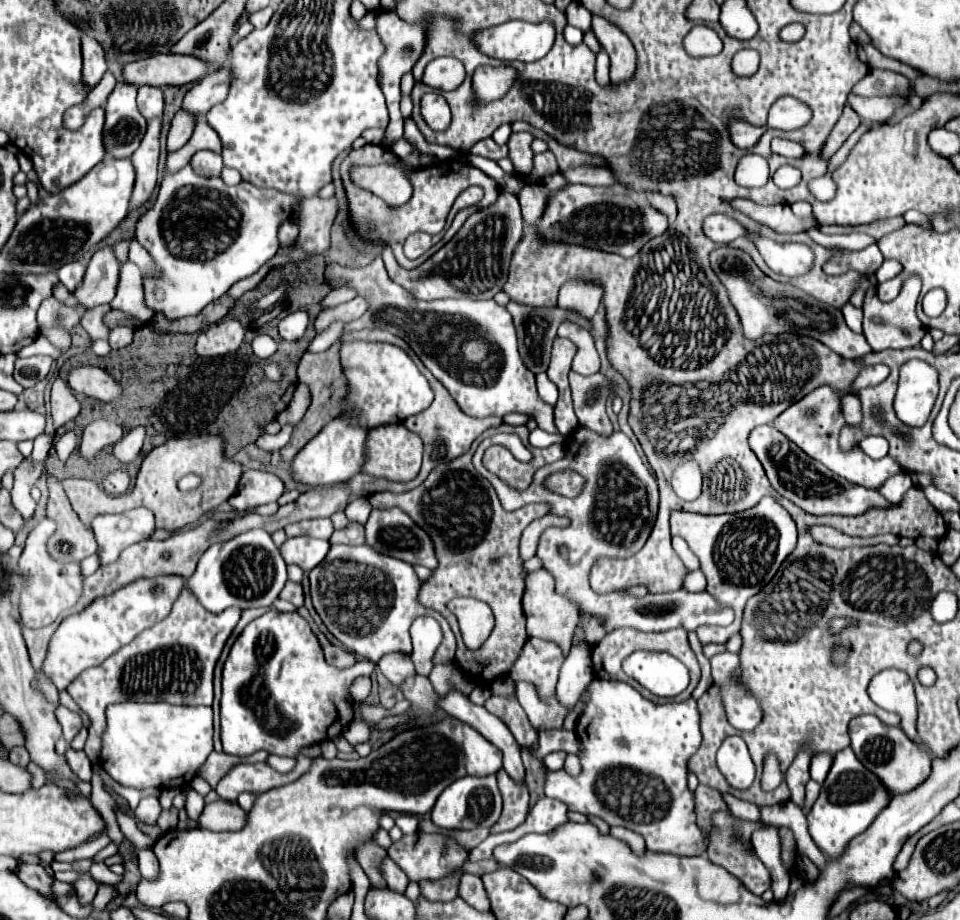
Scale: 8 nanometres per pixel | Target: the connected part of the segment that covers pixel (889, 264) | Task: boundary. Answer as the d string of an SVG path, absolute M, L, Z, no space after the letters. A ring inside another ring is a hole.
M885 261L885 263L875 271L875 279L877 279L877 283L885 283L885 281L897 277L897 275L901 273L901 269L903 269L903 267L901 267L897 261Z

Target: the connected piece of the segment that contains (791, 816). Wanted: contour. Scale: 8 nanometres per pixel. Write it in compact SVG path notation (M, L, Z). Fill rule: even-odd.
M787 801L787 803L771 805L771 807L761 807L761 821L773 823L779 827L789 827L797 839L799 851L807 853L813 863L825 863L825 855L813 845L813 839L807 831L807 819L801 807L797 807L795 803Z

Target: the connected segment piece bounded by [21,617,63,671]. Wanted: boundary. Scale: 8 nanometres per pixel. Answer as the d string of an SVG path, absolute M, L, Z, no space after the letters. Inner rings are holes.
M59 617L53 625L45 627L45 629L27 629L27 627L21 627L23 629L23 639L25 639L25 645L27 645L27 651L29 651L29 659L33 663L33 667L37 671L43 669L43 661L45 661L45 653L47 653L47 645L49 645L49 639L51 635L57 631L59 623L61 623L63 617Z

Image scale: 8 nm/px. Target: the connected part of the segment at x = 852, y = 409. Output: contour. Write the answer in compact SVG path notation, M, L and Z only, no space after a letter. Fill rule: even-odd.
M855 395L843 397L843 413L845 413L847 423L851 423L851 425L861 425L861 421L863 421L863 411L861 411L861 401L859 401L859 397L855 397Z

